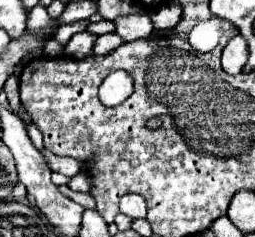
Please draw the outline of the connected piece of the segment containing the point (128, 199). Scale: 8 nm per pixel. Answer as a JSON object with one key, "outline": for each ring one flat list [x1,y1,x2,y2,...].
{"outline":[[128,193,120,199,120,211,132,219,138,219,138,217,146,217,148,213,148,207,146,207,146,199,142,195,136,195,136,193]]}

